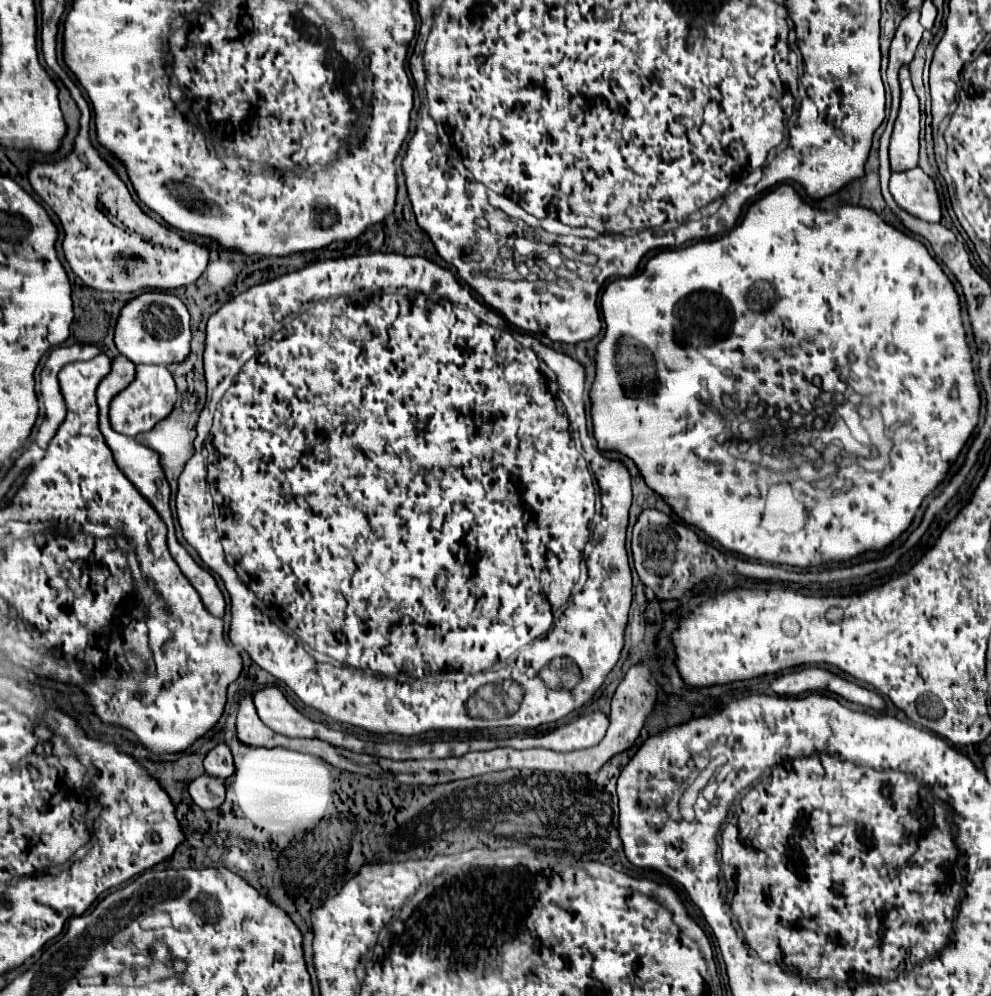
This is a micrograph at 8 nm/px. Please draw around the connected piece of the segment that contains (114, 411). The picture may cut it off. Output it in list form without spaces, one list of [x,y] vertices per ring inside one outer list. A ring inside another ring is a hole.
[[[138,365],[136,379],[116,395],[110,403],[110,425],[114,431],[122,435],[136,437],[142,431],[150,431],[166,419],[176,403],[176,381],[172,373],[166,369],[166,365]]]

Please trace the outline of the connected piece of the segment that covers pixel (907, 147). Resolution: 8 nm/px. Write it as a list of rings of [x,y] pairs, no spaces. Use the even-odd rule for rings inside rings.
[[[908,65],[900,69],[902,101],[894,131],[890,137],[890,165],[892,171],[908,171],[918,165],[918,135],[920,135],[920,109],[918,97],[910,83]]]

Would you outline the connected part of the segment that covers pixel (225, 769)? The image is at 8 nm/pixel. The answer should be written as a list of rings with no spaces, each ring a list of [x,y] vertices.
[[[218,743],[206,757],[204,757],[204,769],[212,777],[226,779],[234,773],[234,759],[232,751],[226,743]]]

